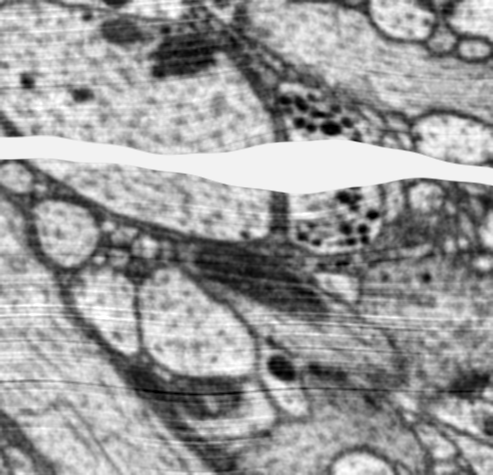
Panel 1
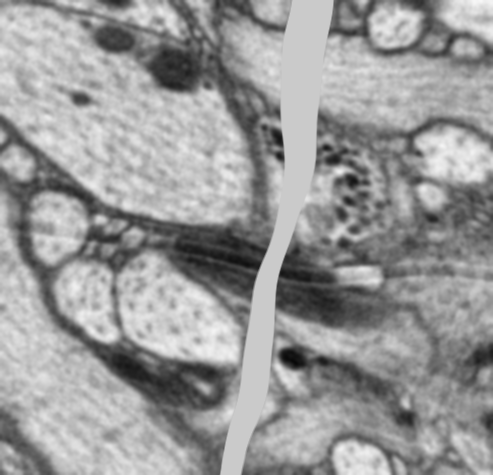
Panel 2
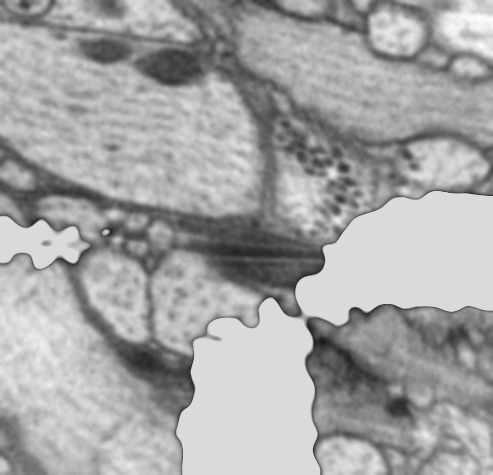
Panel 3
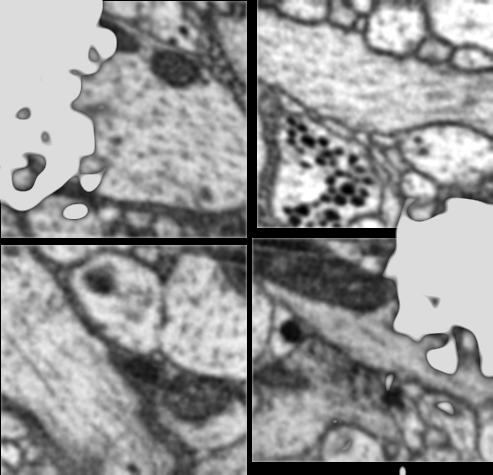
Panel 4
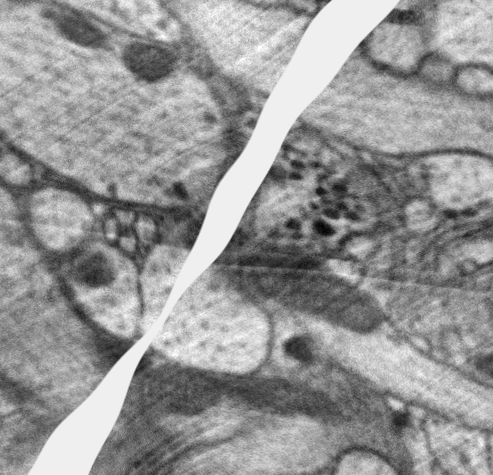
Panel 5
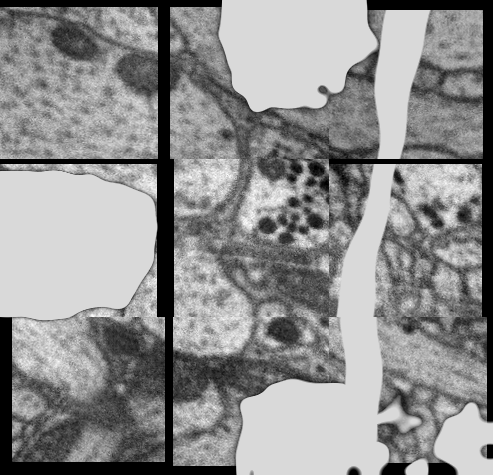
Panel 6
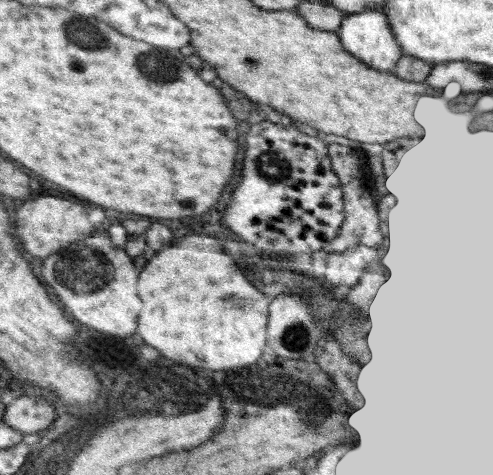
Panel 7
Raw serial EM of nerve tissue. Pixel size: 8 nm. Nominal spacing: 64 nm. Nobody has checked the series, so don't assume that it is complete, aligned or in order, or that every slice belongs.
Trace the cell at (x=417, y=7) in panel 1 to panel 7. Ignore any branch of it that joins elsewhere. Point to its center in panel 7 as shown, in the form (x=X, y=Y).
(x=367, y=35)

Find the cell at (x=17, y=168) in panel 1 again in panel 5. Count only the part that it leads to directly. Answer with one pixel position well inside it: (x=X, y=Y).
(x=13, y=169)

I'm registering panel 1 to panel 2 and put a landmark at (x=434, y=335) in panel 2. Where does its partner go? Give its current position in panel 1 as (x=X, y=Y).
(x=410, y=355)

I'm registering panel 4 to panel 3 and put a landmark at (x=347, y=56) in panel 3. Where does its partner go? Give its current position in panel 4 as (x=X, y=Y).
(x=350, y=56)

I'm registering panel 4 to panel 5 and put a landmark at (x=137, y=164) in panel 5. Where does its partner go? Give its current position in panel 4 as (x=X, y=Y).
(x=154, y=165)

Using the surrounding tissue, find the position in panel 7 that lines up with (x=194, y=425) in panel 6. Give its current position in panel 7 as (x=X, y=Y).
(x=202, y=436)

